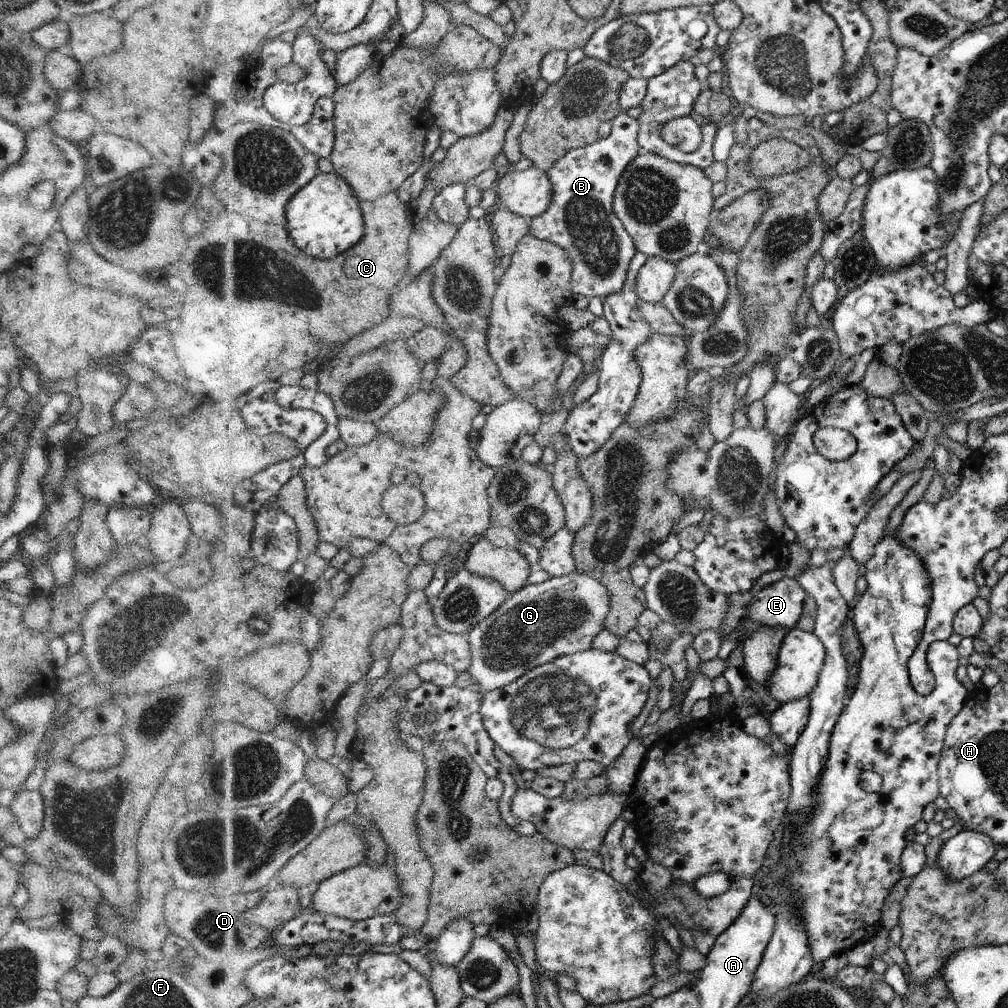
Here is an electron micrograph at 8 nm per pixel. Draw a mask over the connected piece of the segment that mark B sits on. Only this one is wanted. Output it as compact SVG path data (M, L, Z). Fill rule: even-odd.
M620 112L612 122L610 135L585 147L578 147L556 160L546 173L552 183L552 203L544 214L528 221L529 232L538 240L552 241L572 256L572 292L605 298L624 287L628 264L638 249L616 216L613 198L626 166L642 153L639 121Z

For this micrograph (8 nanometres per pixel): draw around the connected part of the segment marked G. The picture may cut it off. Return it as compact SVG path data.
M572 573L563 577L549 577L542 583L529 584L512 593L509 598L486 619L468 632L472 644L472 668L468 670L480 689L495 691L519 679L530 669L551 663L559 656L571 655L593 647L596 636L605 628L611 596L607 588L588 574Z

